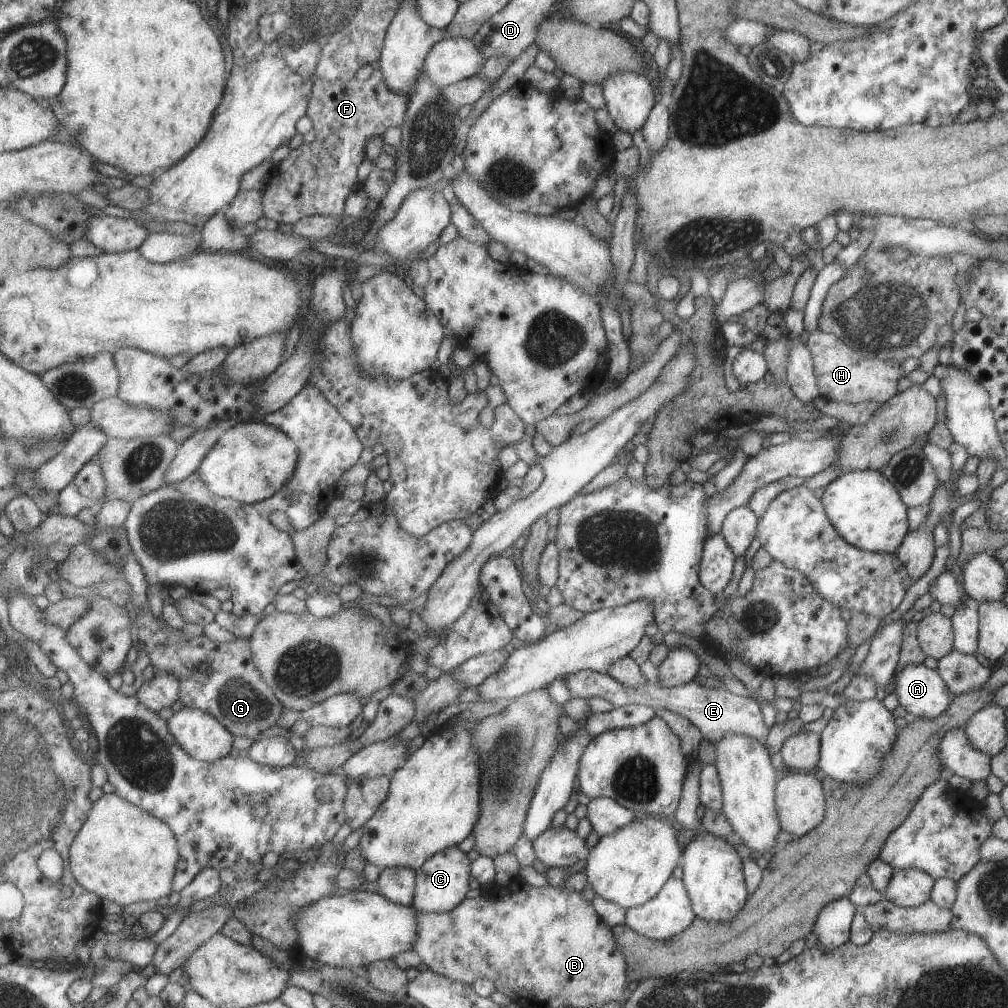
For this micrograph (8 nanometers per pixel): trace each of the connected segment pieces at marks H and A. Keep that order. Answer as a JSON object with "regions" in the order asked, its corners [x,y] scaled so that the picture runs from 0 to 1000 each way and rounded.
{"regions":[[[[809,327],[803,331],[799,343],[803,346],[814,394],[835,400],[853,400],[865,397],[877,400],[890,391],[890,377],[894,374],[893,359],[875,358],[867,352],[856,351],[838,343],[827,331]]],[[[916,658],[899,659],[886,668],[885,678],[891,699],[915,713],[933,709],[945,690],[929,664],[921,664]]]]}

